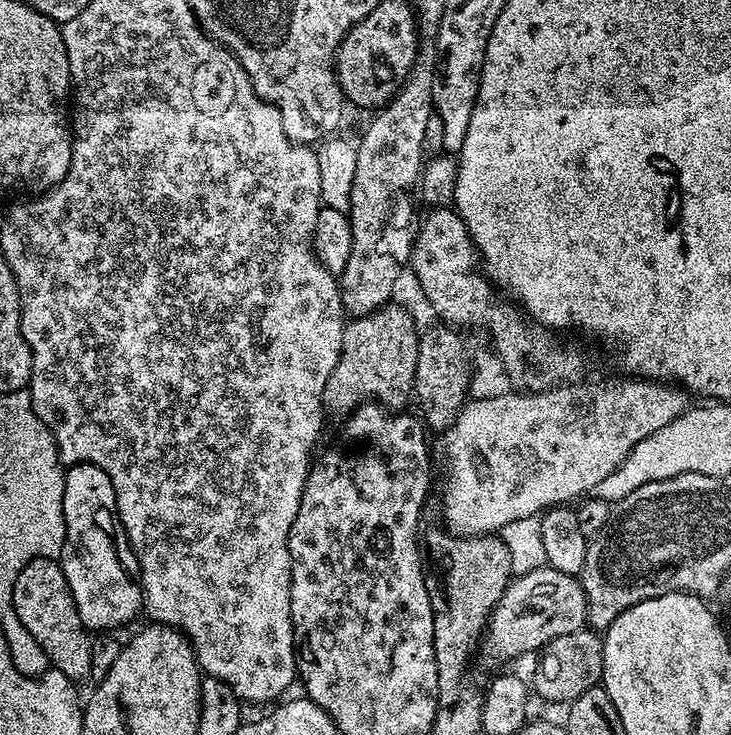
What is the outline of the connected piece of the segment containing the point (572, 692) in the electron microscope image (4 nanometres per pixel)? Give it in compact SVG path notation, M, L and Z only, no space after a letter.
M587 626L574 630L574 634L562 634L562 638L554 638L548 644L545 644L538 653L538 659L540 659L540 661L536 664L536 688L534 684L535 695L537 692L542 699L553 700L554 703L561 704L561 706L567 705L569 702L578 699L582 694L586 694L586 690L597 687L604 678L604 642L599 631L593 630Z

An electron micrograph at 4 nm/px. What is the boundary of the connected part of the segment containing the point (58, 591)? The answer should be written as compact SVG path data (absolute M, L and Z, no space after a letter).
M36 556L19 571L12 587L11 600L14 612L21 619L22 626L29 630L48 656L53 667L66 674L73 682L91 677L90 650L92 639L81 621L72 591L66 582L64 571L57 559Z

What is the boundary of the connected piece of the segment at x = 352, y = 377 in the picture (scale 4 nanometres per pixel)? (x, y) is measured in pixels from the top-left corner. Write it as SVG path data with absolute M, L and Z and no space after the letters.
M389 302L369 316L357 316L349 319L344 325L342 350L324 391L324 408L339 418L347 417L362 404L375 402L386 408L400 410L404 403L414 396L416 386L416 367L418 366L418 346L420 332L416 328L416 320L397 302Z

